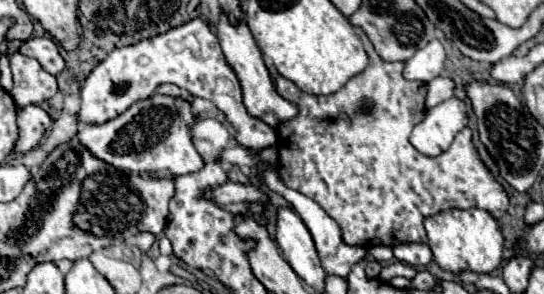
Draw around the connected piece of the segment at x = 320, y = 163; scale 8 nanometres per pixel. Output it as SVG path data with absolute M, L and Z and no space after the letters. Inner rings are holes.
M360 27L354 33L362 37L364 49L370 57L368 67L352 77L340 91L332 95L308 95L300 91L292 81L278 77L276 91L286 101L298 107L298 115L282 121L278 125L278 173L282 181L302 195L314 199L338 225L342 231L342 241L346 245L358 247L396 247L400 243L426 243L424 239L424 217L436 215L446 209L484 209L492 217L504 217L508 209L508 195L504 187L494 179L492 171L480 161L480 155L472 143L472 129L464 127L448 151L428 157L412 147L408 141L414 125L418 125L424 115L426 83L404 79L404 63L384 61L372 47L370 39Z

